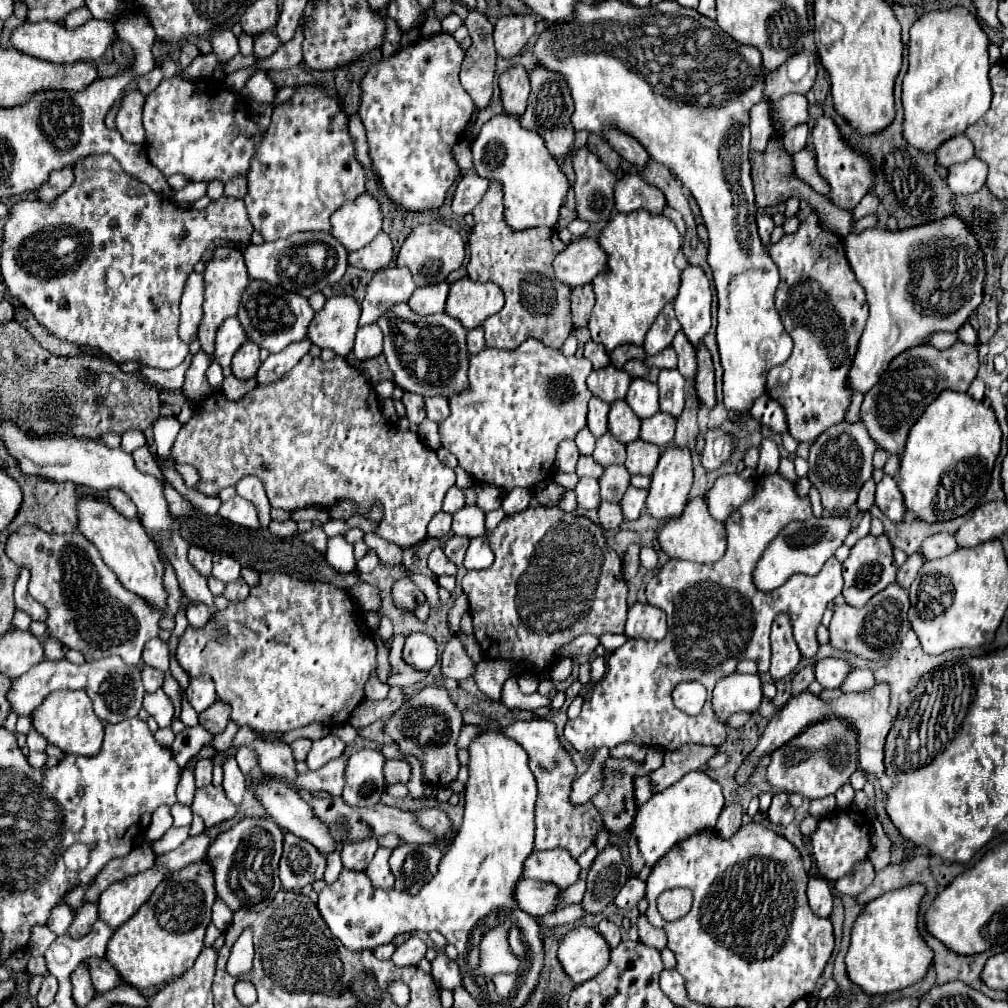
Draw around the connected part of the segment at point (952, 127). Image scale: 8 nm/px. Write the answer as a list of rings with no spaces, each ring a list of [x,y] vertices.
[[[938,10],[916,20],[910,28],[908,72],[902,82],[902,136],[906,142],[930,154],[948,138],[964,134],[990,108],[988,70],[988,36],[968,10]]]

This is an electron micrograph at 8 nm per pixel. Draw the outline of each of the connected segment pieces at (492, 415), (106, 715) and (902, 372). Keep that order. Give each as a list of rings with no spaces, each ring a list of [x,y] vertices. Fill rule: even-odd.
[[[528,338],[524,340],[518,348],[514,350],[500,350],[500,348],[484,348],[482,352],[478,354],[468,354],[468,360],[470,360],[470,366],[468,366],[468,388],[458,392],[458,394],[452,394],[450,398],[450,416],[440,422],[440,438],[442,438],[442,444],[446,446],[446,450],[450,450],[456,458],[458,458],[458,464],[476,480],[476,482],[486,482],[490,486],[496,486],[500,488],[502,492],[510,492],[514,488],[532,488],[536,486],[538,482],[544,482],[552,476],[554,472],[554,458],[556,458],[556,450],[558,450],[558,444],[562,440],[572,440],[576,438],[576,434],[586,426],[586,412],[588,412],[588,400],[592,398],[592,392],[590,388],[586,386],[586,378],[588,374],[592,372],[592,362],[588,358],[576,358],[576,356],[570,356],[566,358],[562,354],[562,350],[556,350],[556,348],[548,348],[544,346],[540,340],[536,338]]]
[[[110,656],[102,660],[86,660],[84,664],[72,664],[66,658],[60,662],[50,662],[44,660],[36,664],[36,668],[28,670],[20,678],[12,680],[10,690],[8,690],[8,702],[10,708],[18,716],[30,716],[32,710],[54,690],[74,690],[74,688],[84,688],[86,694],[90,696],[94,704],[94,712],[102,722],[122,722],[124,718],[136,716],[142,708],[142,700],[146,696],[142,676],[140,676],[140,666],[128,668],[120,656]],[[120,684],[120,688],[118,688]],[[132,706],[132,712],[130,712]]]
[[[956,342],[948,350],[936,350],[930,344],[910,348],[896,356],[880,382],[864,396],[862,402],[862,422],[874,442],[890,454],[902,454],[906,436],[912,424],[922,416],[926,406],[938,398],[946,388],[956,392],[966,392],[978,372],[978,348]]]

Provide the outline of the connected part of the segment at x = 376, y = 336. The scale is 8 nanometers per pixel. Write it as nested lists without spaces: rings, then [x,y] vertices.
[[[368,324],[358,328],[354,354],[358,360],[370,360],[382,354],[382,330],[378,324]]]

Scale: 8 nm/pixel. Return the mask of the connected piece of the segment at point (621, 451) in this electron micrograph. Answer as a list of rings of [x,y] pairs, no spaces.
[[[604,434],[596,440],[596,448],[594,448],[594,460],[600,466],[612,466],[612,464],[624,464],[626,460],[626,446],[616,440],[612,434]]]

